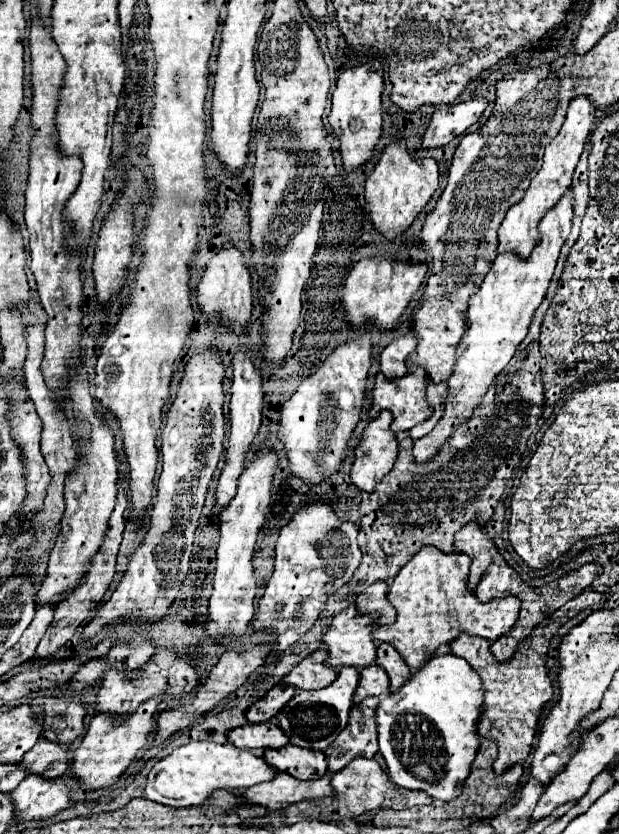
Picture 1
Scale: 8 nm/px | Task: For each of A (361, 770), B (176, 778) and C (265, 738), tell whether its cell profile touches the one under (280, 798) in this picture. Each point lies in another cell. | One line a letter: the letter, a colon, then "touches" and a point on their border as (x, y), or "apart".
A: touches (331, 785)
B: touches (259, 783)
C: apart

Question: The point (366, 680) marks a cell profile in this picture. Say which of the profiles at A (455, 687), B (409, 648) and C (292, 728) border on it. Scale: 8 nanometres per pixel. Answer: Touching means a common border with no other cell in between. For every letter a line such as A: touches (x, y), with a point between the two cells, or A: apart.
A: touches (388, 678)
B: apart
C: touches (356, 688)

